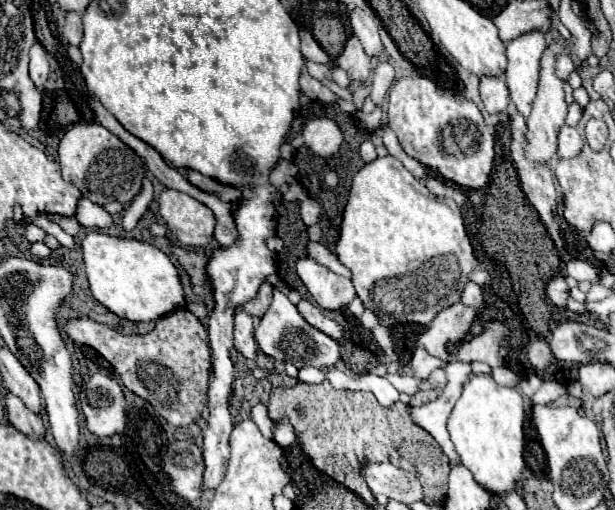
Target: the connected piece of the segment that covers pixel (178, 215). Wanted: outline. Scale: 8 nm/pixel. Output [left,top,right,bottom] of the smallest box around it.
[158,189,216,247]

